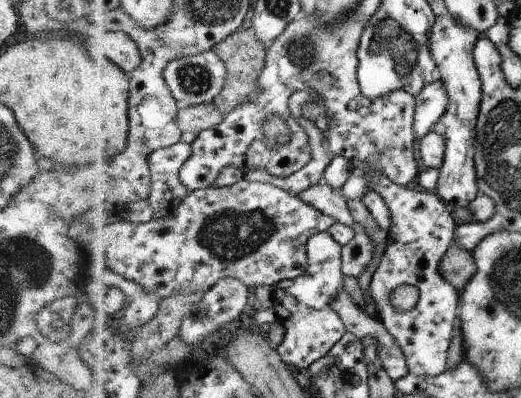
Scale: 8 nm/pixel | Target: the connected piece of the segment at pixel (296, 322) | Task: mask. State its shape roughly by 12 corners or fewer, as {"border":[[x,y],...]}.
{"border":[[322,232],[310,268],[275,287],[278,349],[309,369],[346,333],[343,245]]}

